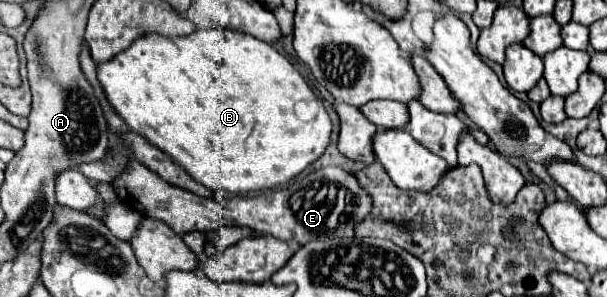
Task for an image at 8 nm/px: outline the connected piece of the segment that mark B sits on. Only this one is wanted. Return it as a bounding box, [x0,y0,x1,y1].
[97,29,331,193]

